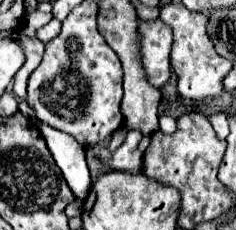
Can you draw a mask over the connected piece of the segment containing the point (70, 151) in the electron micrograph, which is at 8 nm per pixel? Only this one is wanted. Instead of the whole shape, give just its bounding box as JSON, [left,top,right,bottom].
[38,123,92,199]

